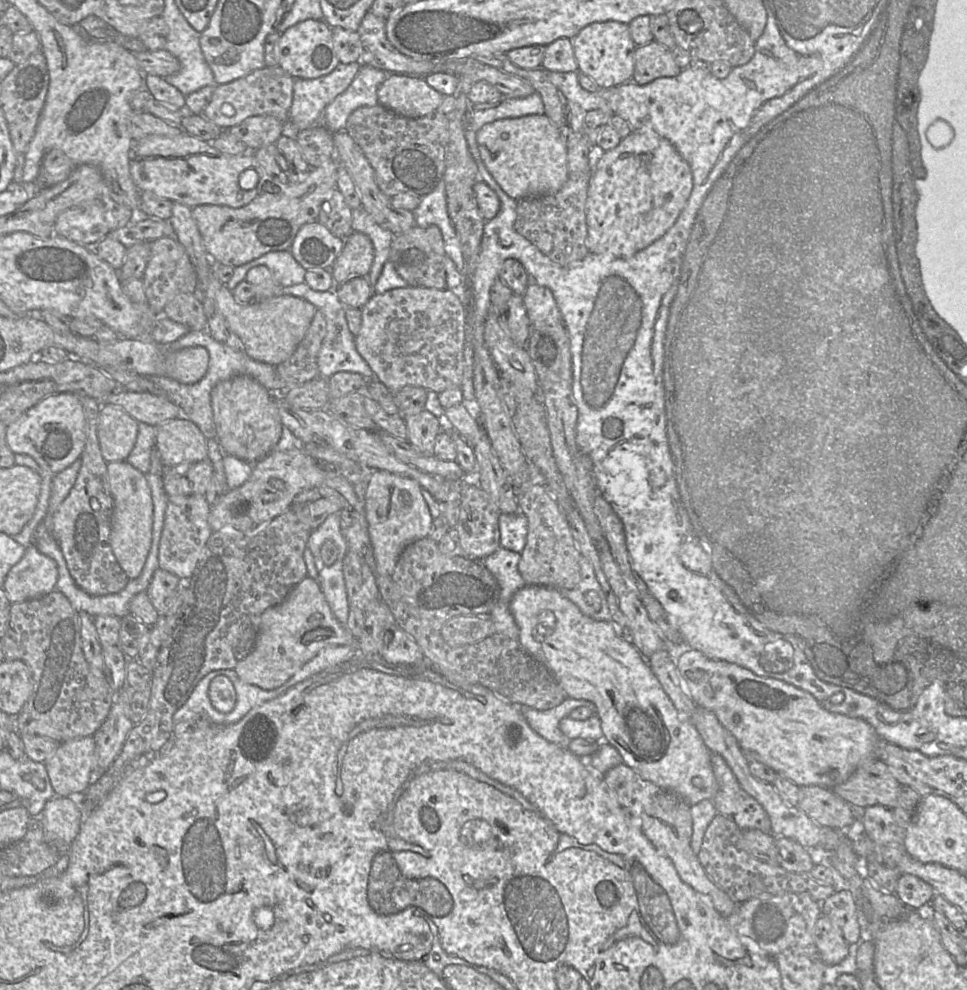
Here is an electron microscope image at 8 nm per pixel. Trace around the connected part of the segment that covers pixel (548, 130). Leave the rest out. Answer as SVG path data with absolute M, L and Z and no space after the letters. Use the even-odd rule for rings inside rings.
M545 114L506 118L485 124L476 132L476 141L485 168L501 189L515 200L552 195L569 178L566 140Z

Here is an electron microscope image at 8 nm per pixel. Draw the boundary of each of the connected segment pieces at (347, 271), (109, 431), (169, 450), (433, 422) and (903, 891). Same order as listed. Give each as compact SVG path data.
M353 232L344 240L344 247L329 269L334 284L340 285L349 280L366 277L374 260L371 239L364 233Z
M102 404L97 435L102 456L109 462L126 461L134 448L139 422L121 407Z
M176 418L155 427L155 447L164 467L193 464L207 458L207 439L190 420Z
M427 410L406 416L407 441L425 455L432 455L437 435L445 430L444 422Z
M902 874L896 884L894 894L906 906L923 909L935 896L934 888L913 874Z

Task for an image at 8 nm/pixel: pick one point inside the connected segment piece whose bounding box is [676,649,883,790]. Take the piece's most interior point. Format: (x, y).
(786, 728)

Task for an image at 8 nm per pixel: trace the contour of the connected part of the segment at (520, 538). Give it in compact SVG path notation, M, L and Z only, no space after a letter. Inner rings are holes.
M522 512L499 515L501 547L521 553L526 546L529 521Z

